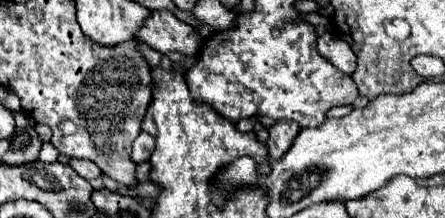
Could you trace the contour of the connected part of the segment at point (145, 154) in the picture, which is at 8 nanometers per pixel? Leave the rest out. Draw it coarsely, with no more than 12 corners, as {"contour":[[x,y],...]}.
{"contour":[[140,133],[132,147],[132,161],[148,161],[154,141]]}

